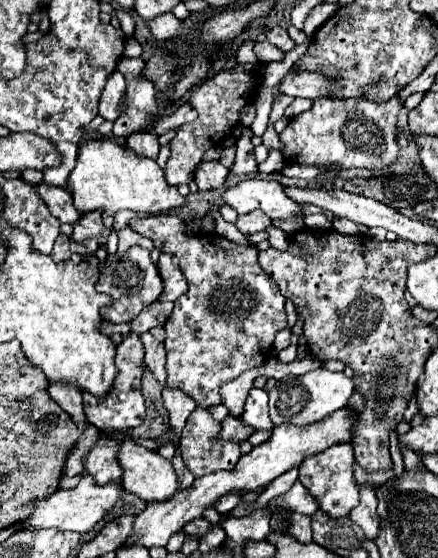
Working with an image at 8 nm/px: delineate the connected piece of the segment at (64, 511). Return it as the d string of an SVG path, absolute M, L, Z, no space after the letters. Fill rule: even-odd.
M82 476L78 486L70 490L56 490L52 496L44 500L34 500L32 514L24 520L18 520L18 528L26 530L42 530L42 528L56 528L56 530L74 530L74 532L88 532L96 522L100 522L114 504L122 498L122 486L120 482L110 482L106 486L94 484L90 476Z

